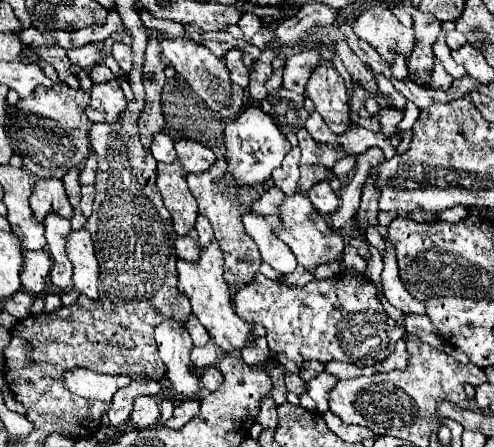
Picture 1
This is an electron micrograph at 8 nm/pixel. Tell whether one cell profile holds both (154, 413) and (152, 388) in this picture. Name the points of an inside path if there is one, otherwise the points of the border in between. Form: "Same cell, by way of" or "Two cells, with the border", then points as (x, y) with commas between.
Two cells, with the border (128, 423), (130, 413), (133, 411), (134, 401), (138, 397), (156, 397)

